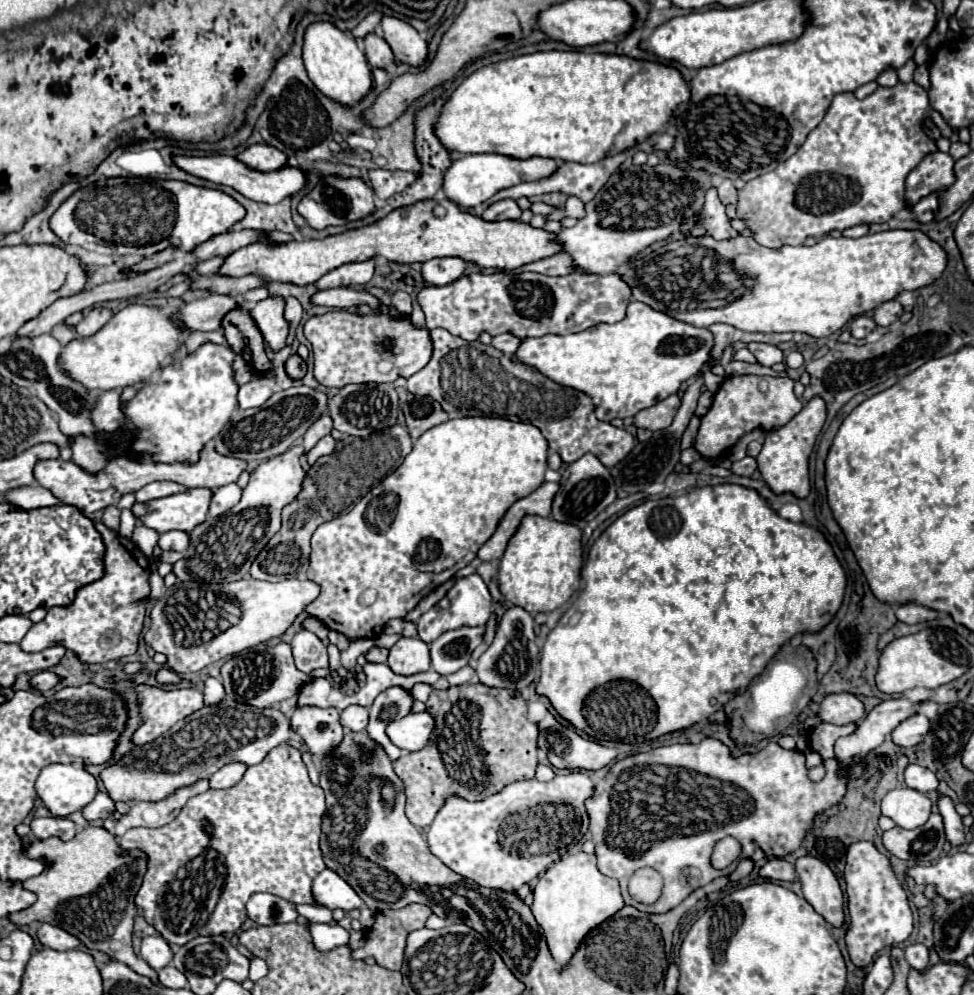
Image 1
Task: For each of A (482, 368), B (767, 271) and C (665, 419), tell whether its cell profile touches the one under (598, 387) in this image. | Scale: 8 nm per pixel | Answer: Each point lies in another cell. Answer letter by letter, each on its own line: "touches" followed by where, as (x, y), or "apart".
A: touches (563, 385)
B: touches (668, 314)
C: touches (656, 403)

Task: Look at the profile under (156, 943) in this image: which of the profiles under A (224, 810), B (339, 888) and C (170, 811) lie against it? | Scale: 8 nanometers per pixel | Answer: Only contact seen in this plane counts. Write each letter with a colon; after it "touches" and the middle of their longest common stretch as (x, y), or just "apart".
A: touches (166, 940)
B: apart
C: apart

